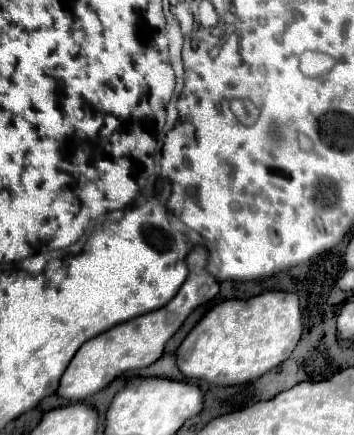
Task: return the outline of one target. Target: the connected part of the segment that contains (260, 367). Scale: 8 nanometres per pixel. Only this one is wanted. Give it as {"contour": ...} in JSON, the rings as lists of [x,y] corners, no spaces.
{"contour":[[[272,290],[248,300],[224,300],[184,338],[178,348],[178,368],[186,378],[206,380],[214,386],[244,384],[284,362],[296,348],[300,334],[302,310],[296,292]]]}

